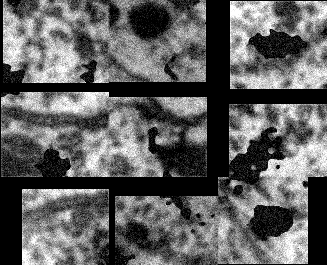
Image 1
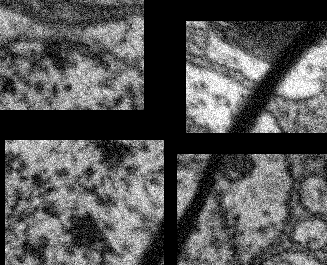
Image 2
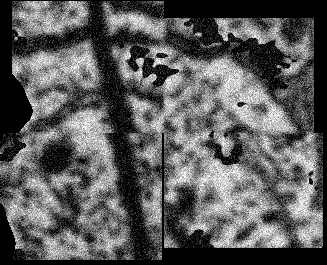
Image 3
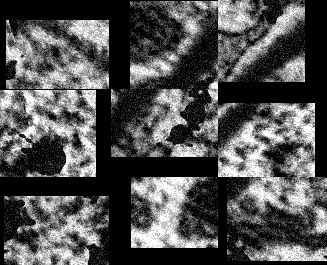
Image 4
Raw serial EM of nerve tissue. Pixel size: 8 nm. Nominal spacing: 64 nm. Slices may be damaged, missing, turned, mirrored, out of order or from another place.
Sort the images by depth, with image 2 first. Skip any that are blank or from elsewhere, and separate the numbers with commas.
2, 4, 1, 3

